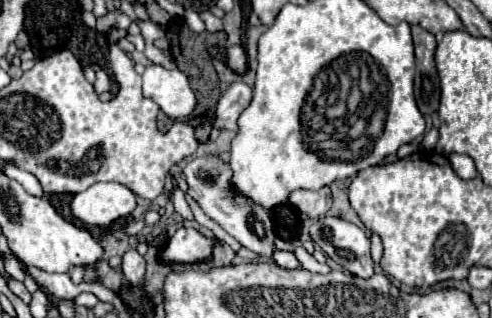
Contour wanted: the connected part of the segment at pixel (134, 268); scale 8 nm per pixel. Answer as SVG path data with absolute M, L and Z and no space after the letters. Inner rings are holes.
M135 249L123 255L123 275L131 287L139 287L145 281L145 259Z

